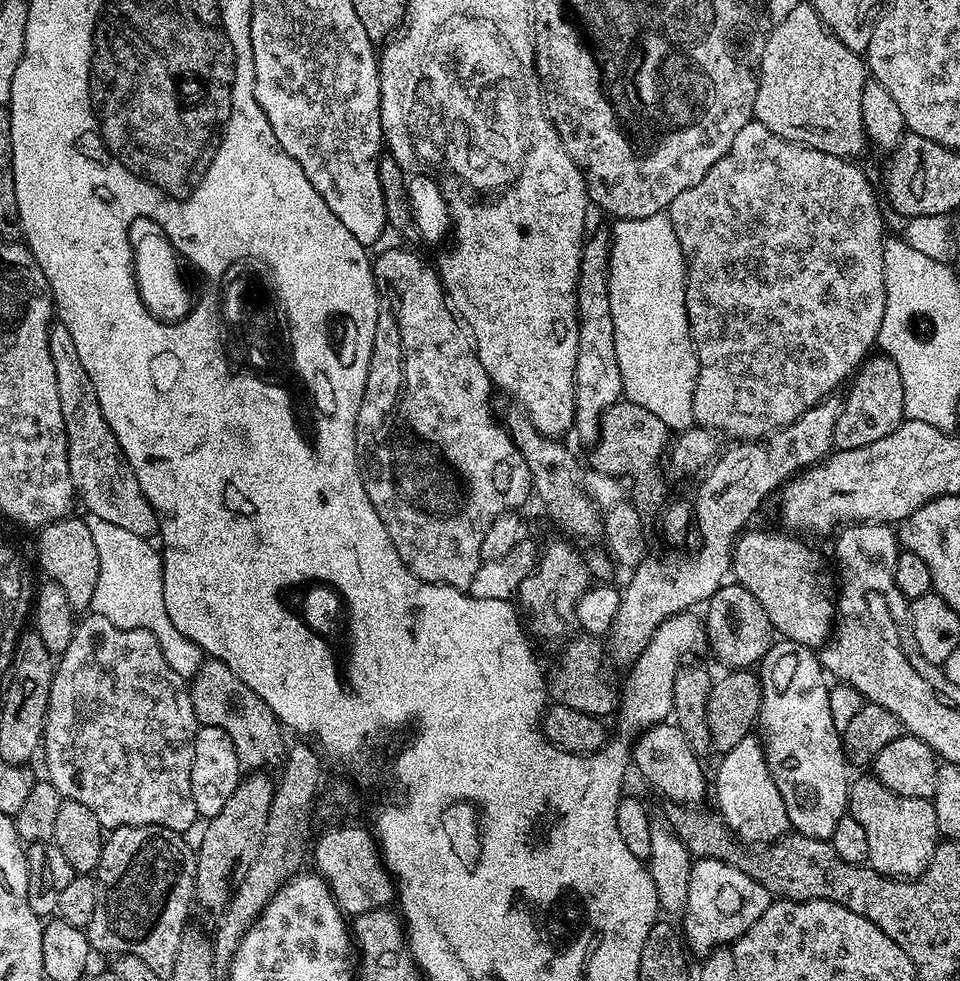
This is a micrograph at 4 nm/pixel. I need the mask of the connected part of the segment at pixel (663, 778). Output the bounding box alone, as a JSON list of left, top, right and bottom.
[631,722,710,806]

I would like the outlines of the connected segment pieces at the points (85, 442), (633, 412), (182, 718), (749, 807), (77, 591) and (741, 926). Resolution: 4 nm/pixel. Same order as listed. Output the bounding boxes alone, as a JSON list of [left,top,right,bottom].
[[48,323,158,537],[591,398,670,514],[42,611,198,834],[714,734,790,842],[36,519,98,614],[682,874,774,957]]

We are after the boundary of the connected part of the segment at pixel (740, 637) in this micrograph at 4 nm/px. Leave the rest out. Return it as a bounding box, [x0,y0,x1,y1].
[706,582,774,670]

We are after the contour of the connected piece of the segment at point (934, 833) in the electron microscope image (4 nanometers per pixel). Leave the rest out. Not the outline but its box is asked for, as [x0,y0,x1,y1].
[847,775,940,878]

